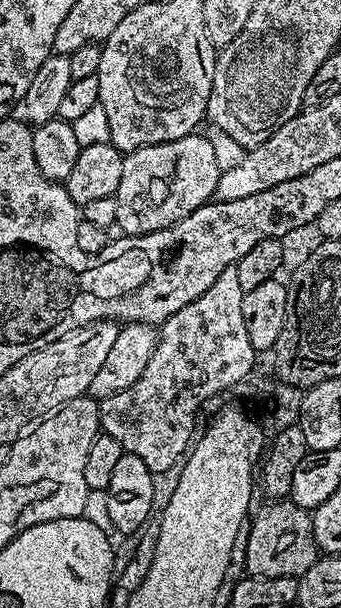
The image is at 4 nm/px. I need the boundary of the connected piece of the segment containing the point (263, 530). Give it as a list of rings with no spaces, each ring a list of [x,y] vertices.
[[[273,500],[265,505],[269,506],[263,507],[257,515],[252,515],[253,523],[251,518],[243,538],[245,566],[249,569],[246,571],[254,578],[287,576],[300,579],[307,568],[316,564],[319,557],[310,511],[299,508],[288,500]]]

